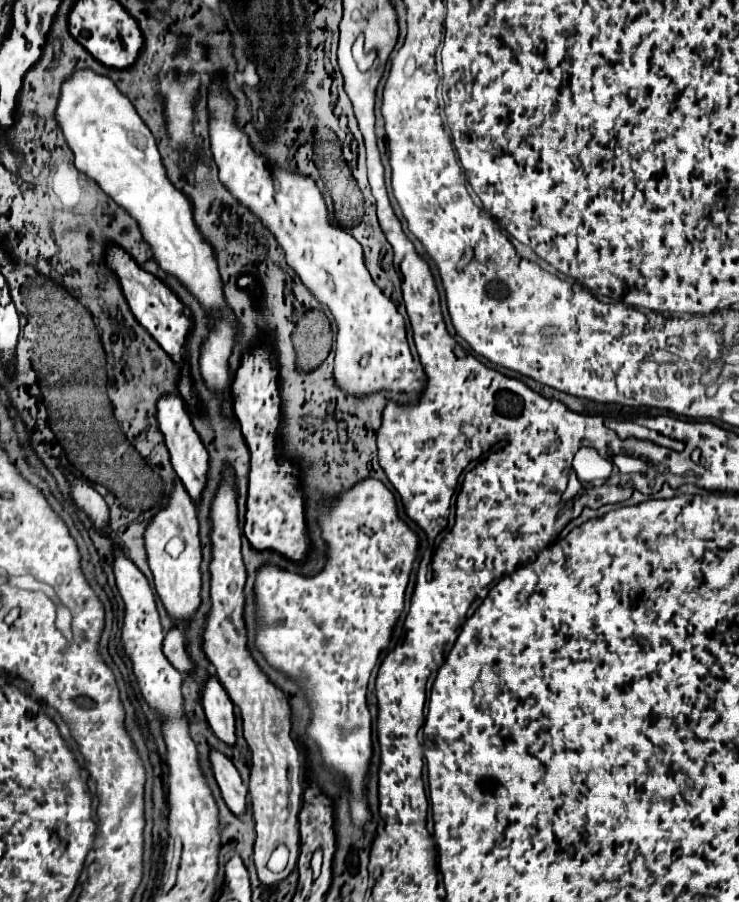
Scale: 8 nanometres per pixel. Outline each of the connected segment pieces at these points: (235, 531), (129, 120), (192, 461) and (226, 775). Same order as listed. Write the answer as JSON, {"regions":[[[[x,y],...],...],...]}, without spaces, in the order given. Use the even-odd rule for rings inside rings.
{"regions":[[[[231,464],[223,466],[223,474],[219,480],[219,488],[215,492],[213,504],[211,504],[211,544],[213,544],[213,558],[209,564],[209,572],[211,572],[211,608],[209,608],[209,616],[205,620],[205,628],[203,628],[203,652],[209,658],[209,662],[217,668],[217,676],[219,682],[223,684],[223,688],[227,690],[231,702],[235,706],[239,706],[241,710],[241,718],[243,718],[243,732],[245,732],[245,740],[249,744],[249,750],[253,754],[253,764],[251,764],[251,773],[248,783],[249,799],[252,807],[253,818],[255,818],[255,830],[257,830],[257,840],[255,840],[255,866],[257,866],[257,874],[259,880],[265,886],[275,886],[279,880],[287,878],[289,872],[295,868],[300,854],[300,831],[299,831],[299,812],[301,812],[301,782],[299,782],[299,772],[301,772],[301,762],[299,762],[299,750],[297,744],[291,740],[291,712],[289,712],[289,704],[285,694],[275,688],[269,678],[259,670],[259,666],[255,664],[255,660],[251,658],[249,650],[247,650],[247,634],[245,634],[245,624],[243,624],[243,586],[245,586],[245,566],[241,560],[241,526],[237,520],[237,478],[235,478],[235,470]],[[285,844],[289,848],[289,864],[283,872],[273,874],[271,870],[267,870],[267,860],[271,856],[271,852],[279,846]]],[[[87,68],[75,70],[61,84],[55,120],[67,140],[67,146],[73,150],[77,170],[93,178],[109,198],[113,198],[137,220],[141,236],[159,268],[177,278],[203,306],[209,322],[209,334],[201,344],[199,370],[205,386],[219,398],[223,416],[227,420],[235,420],[229,398],[229,388],[233,382],[229,358],[239,342],[241,324],[223,296],[223,282],[213,248],[203,240],[193,222],[189,198],[169,182],[151,130],[139,118],[131,100],[119,92],[113,80]],[[147,210],[151,214],[147,214]]],[[[177,394],[159,396],[159,400],[157,400],[157,422],[159,422],[159,428],[165,436],[165,444],[169,448],[169,454],[171,454],[171,466],[173,466],[175,474],[179,476],[179,480],[183,482],[183,486],[187,488],[189,496],[197,502],[199,496],[201,496],[201,490],[205,486],[209,456],[207,456],[207,450],[205,450],[203,442],[199,440],[199,434],[195,432],[195,428],[191,424],[187,406],[181,400],[181,396],[177,396]]],[[[215,748],[209,750],[209,762],[211,762],[211,768],[215,772],[215,780],[221,788],[225,804],[231,808],[233,814],[239,816],[245,810],[247,788],[241,782],[241,776],[239,776],[237,768],[233,766],[233,762],[223,752],[219,752]]]]}

